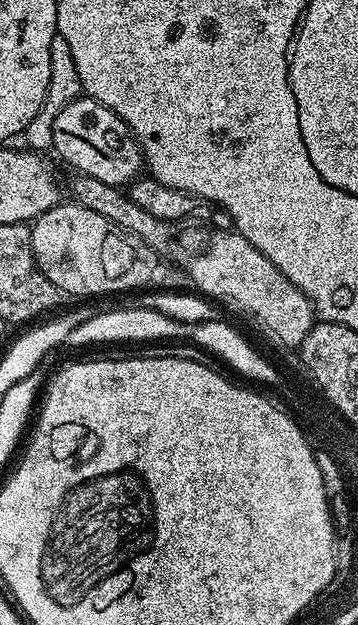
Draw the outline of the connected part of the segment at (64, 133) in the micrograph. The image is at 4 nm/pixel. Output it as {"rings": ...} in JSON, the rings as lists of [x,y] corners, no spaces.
{"rings":[[[85,95],[78,96],[56,115],[52,127],[53,152],[58,152],[82,177],[100,179],[119,187],[129,186],[144,169],[144,158],[138,140],[108,107]]]}

